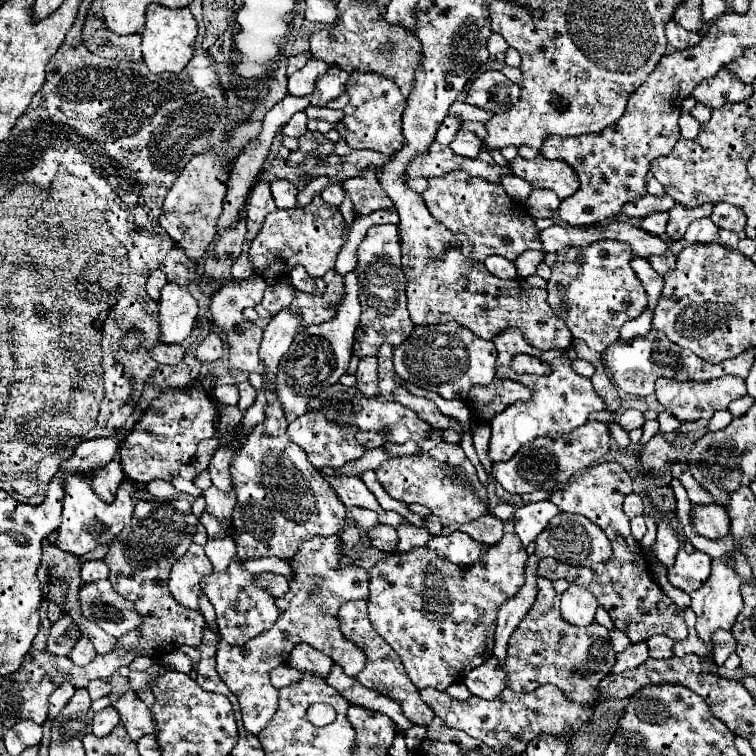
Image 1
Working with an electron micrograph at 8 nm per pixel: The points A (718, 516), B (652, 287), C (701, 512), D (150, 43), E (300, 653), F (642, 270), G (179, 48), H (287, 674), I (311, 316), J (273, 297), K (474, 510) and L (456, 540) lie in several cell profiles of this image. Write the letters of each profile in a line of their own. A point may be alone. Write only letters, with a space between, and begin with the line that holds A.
A C
B F
D G
E
H
I
J
K
L

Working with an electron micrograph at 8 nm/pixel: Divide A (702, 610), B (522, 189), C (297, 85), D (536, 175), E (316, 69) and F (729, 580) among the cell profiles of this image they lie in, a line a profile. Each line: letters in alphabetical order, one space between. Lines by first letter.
A F
B
C E
D

